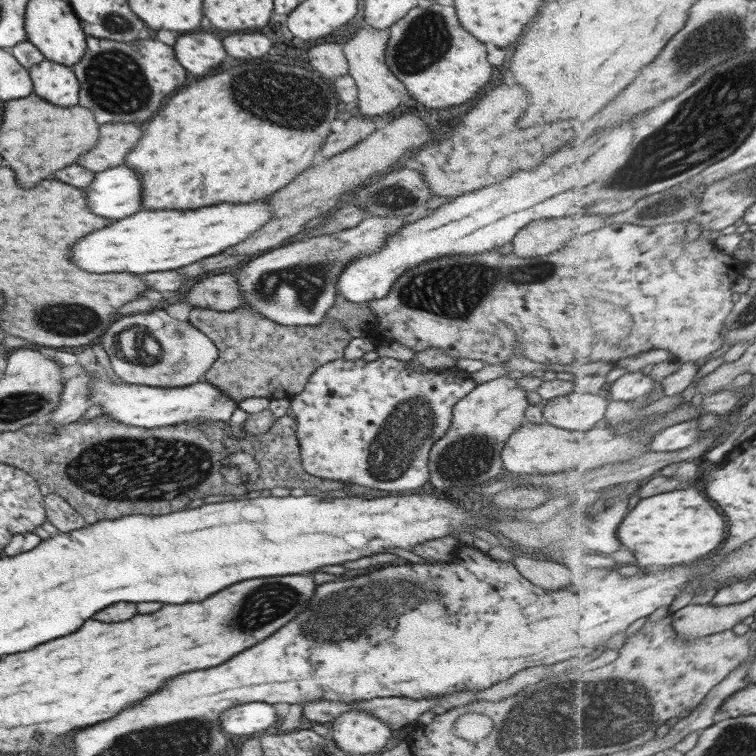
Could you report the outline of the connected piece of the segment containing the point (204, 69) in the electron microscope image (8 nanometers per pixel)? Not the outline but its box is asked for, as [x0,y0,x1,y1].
[173,32,225,76]

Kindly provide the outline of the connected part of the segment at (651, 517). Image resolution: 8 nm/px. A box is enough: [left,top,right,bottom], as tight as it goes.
[619,488,727,569]

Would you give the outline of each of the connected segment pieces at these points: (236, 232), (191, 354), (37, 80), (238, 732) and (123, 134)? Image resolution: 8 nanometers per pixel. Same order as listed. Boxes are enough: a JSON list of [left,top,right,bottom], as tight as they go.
[[69,197,270,274],[100,310,218,388],[28,58,79,108],[219,702,277,738],[76,122,141,173]]

